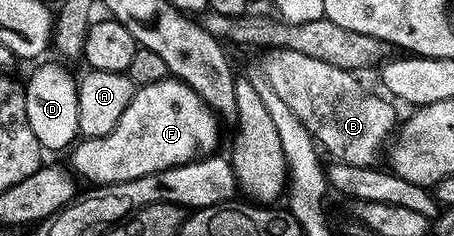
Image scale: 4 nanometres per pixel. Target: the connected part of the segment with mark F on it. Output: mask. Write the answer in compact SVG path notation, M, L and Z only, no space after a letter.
M168 78L140 84L133 102L121 114L121 122L109 134L80 139L70 149L69 168L80 181L127 184L214 153L219 144L219 124L220 117L185 82Z

